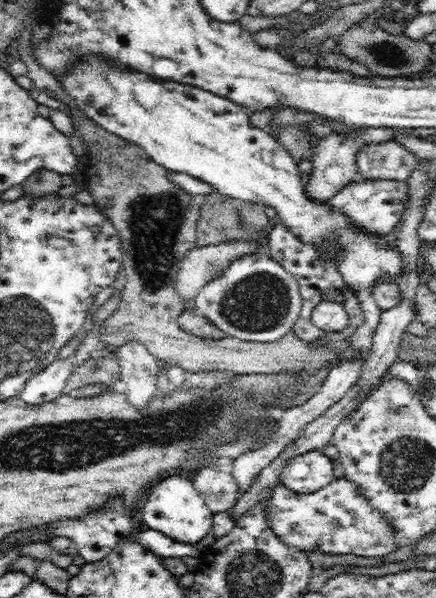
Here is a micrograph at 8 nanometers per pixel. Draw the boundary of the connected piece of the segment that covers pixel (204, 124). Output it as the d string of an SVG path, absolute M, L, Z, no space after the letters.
M88 57L81 61L74 61L63 75L54 75L61 83L67 94L75 99L75 104L81 111L90 118L91 121L101 126L101 129L117 135L127 141L136 143L147 151L147 154L157 164L164 166L167 170L184 172L195 178L200 178L203 182L213 185L221 195L230 197L237 201L253 201L263 203L265 207L275 208L278 219L296 237L307 244L319 244L334 240L340 244L340 259L338 269L342 274L346 285L357 295L364 314L364 323L350 337L350 347L355 349L355 356L351 360L341 360L330 370L323 383L316 389L316 393L304 404L292 406L283 410L278 418L279 428L275 432L273 440L257 450L249 450L241 454L237 460L229 462L229 470L238 482L238 494L245 494L249 484L255 482L255 476L259 473L275 456L285 450L286 446L301 434L301 430L306 424L313 422L317 416L321 416L327 408L331 408L359 378L362 372L361 353L367 353L372 348L373 334L377 324L379 324L382 309L376 303L372 295L371 282L380 276L387 276L388 279L403 272L403 257L397 253L397 247L391 246L383 237L373 237L371 233L359 231L345 215L333 210L329 204L314 202L305 193L304 171L298 162L283 148L279 141L272 136L267 129L253 128L249 119L250 113L239 104L224 97L216 96L201 88L177 83L171 80L153 79L145 73L121 69L119 64L113 64L103 57Z

